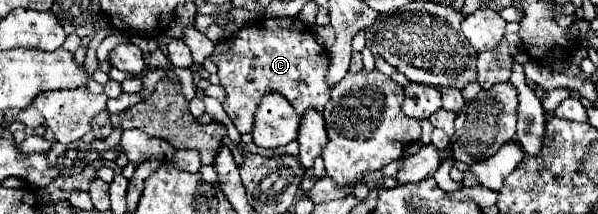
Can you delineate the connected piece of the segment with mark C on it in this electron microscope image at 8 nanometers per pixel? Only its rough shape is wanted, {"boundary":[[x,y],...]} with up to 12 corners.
{"boundary":[[298,17],[242,27],[210,59],[252,131],[262,95],[322,111],[328,51]]}

